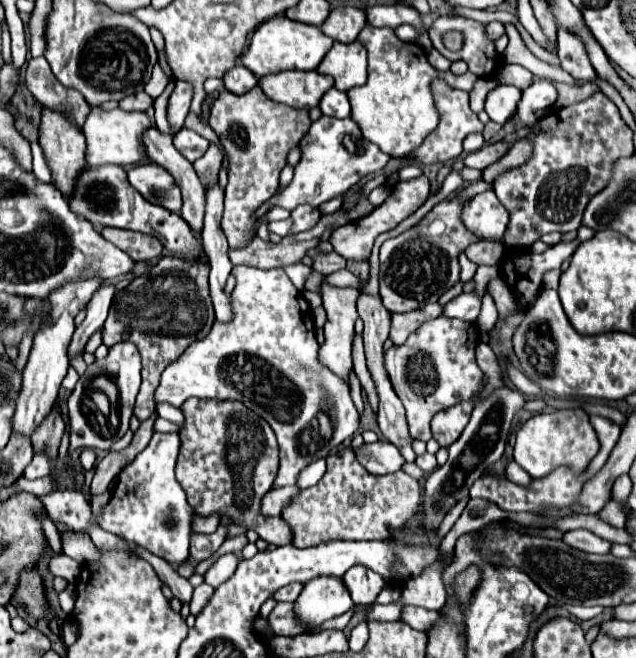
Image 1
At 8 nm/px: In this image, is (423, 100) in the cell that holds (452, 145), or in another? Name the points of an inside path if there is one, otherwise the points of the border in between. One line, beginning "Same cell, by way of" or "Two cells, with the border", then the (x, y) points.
Two cells, with the border (420, 146), (424, 144), (428, 135), (436, 129), (440, 122), (440, 114), (434, 101), (432, 85), (436, 79), (442, 80)

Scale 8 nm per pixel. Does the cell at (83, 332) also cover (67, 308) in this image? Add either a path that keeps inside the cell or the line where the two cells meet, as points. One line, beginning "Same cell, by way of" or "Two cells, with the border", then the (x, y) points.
Two cells, with the border (69, 360), (67, 348), (69, 342), (72, 340), (75, 331), (75, 326)

